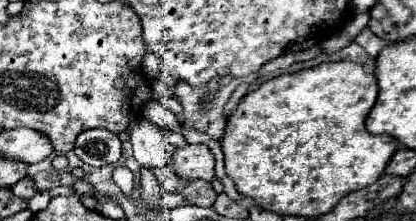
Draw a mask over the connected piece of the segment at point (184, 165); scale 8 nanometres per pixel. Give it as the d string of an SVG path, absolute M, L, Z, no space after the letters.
M185 145L175 149L171 157L171 171L185 181L207 181L215 179L215 161L207 145Z

